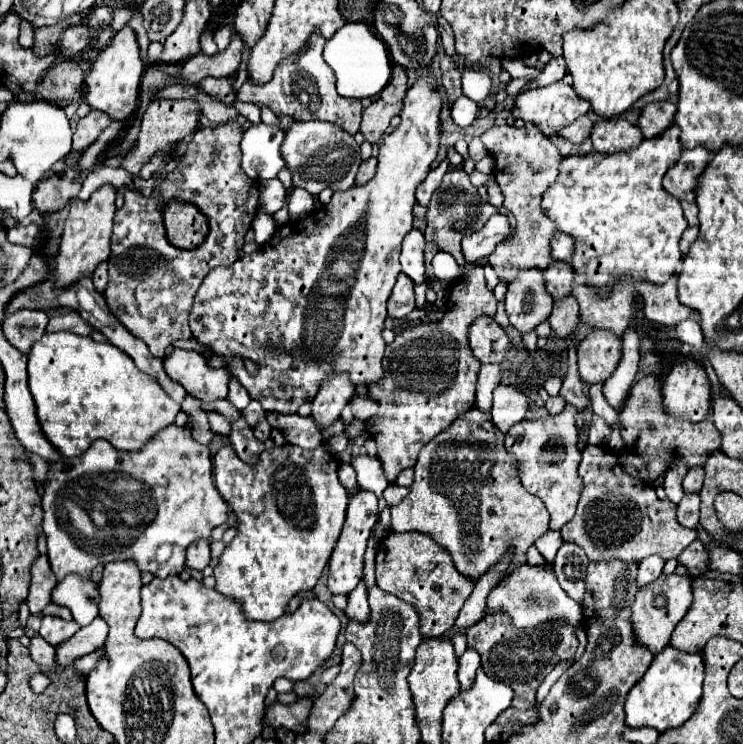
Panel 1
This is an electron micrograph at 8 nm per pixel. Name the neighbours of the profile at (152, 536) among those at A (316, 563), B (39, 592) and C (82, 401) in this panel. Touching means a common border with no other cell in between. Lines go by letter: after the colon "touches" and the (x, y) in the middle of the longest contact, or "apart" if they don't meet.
A: touches (217, 487)
B: touches (51, 568)
C: touches (116, 448)

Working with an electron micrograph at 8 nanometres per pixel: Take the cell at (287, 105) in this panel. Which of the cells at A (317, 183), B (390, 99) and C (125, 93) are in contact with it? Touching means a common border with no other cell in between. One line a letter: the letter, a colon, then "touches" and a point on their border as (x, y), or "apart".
A: touches (329, 122)
B: touches (360, 119)
C: apart

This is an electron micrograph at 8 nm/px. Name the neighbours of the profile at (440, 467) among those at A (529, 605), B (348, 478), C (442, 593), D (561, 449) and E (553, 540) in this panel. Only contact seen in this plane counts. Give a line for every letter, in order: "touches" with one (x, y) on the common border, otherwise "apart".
A: touches (518, 568)
B: apart
C: touches (440, 547)
D: touches (523, 485)
E: touches (539, 536)

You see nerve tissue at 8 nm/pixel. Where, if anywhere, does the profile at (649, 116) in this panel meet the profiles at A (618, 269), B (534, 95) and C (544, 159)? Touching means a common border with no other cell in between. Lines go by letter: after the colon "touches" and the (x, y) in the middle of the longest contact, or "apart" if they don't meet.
A: touches (659, 134)
B: apart
C: apart

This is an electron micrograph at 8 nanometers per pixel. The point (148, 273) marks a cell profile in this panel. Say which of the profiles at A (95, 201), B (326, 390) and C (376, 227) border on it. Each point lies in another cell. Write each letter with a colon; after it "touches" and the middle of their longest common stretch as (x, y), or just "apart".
A: touches (112, 233)
B: apart
C: touches (196, 290)

